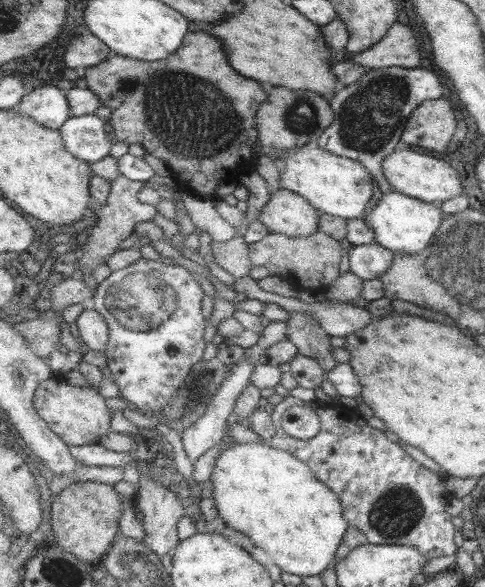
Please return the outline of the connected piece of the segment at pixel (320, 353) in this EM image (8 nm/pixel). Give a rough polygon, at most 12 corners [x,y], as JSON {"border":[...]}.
{"border":[[290,313],[289,340],[326,373],[340,364],[314,315]]}

